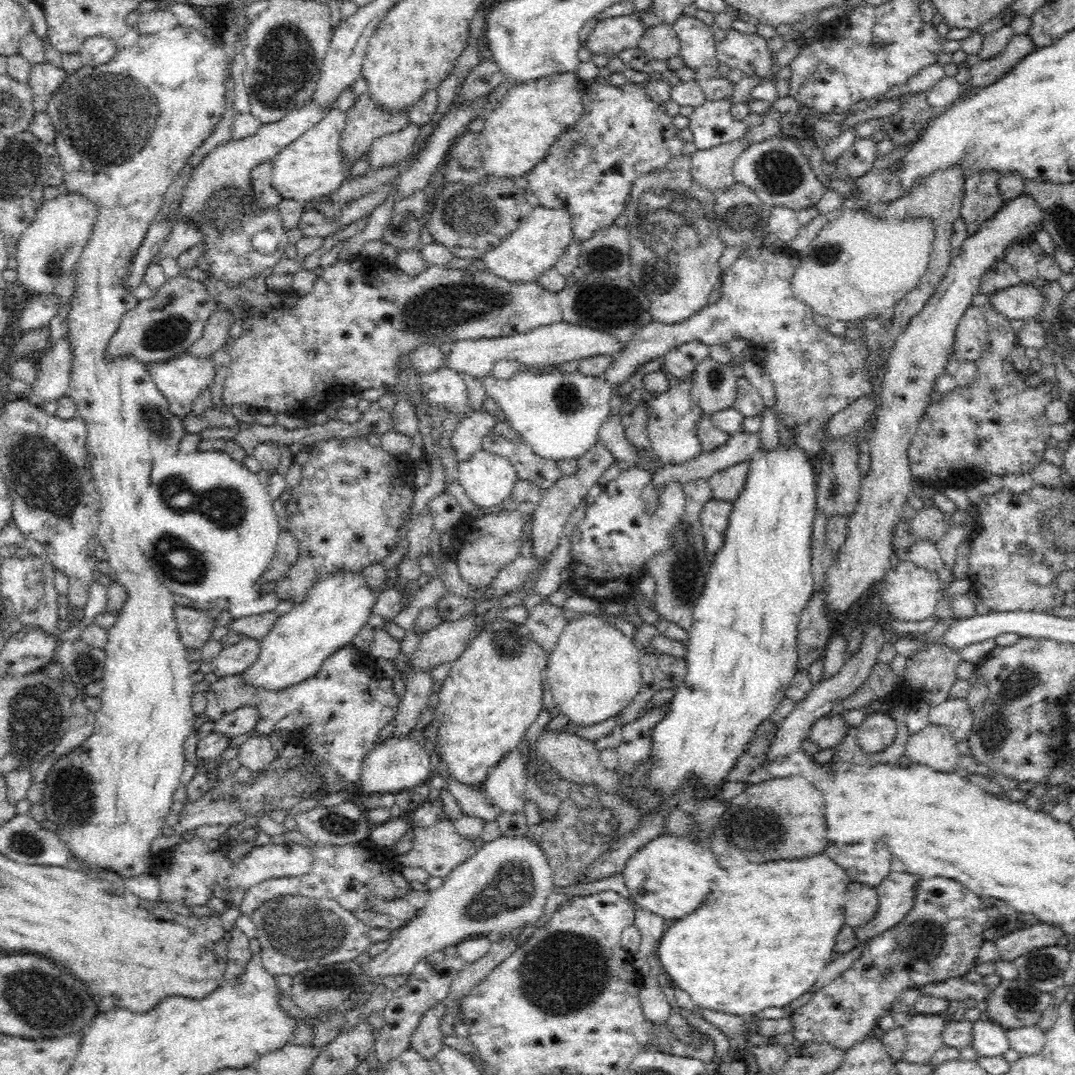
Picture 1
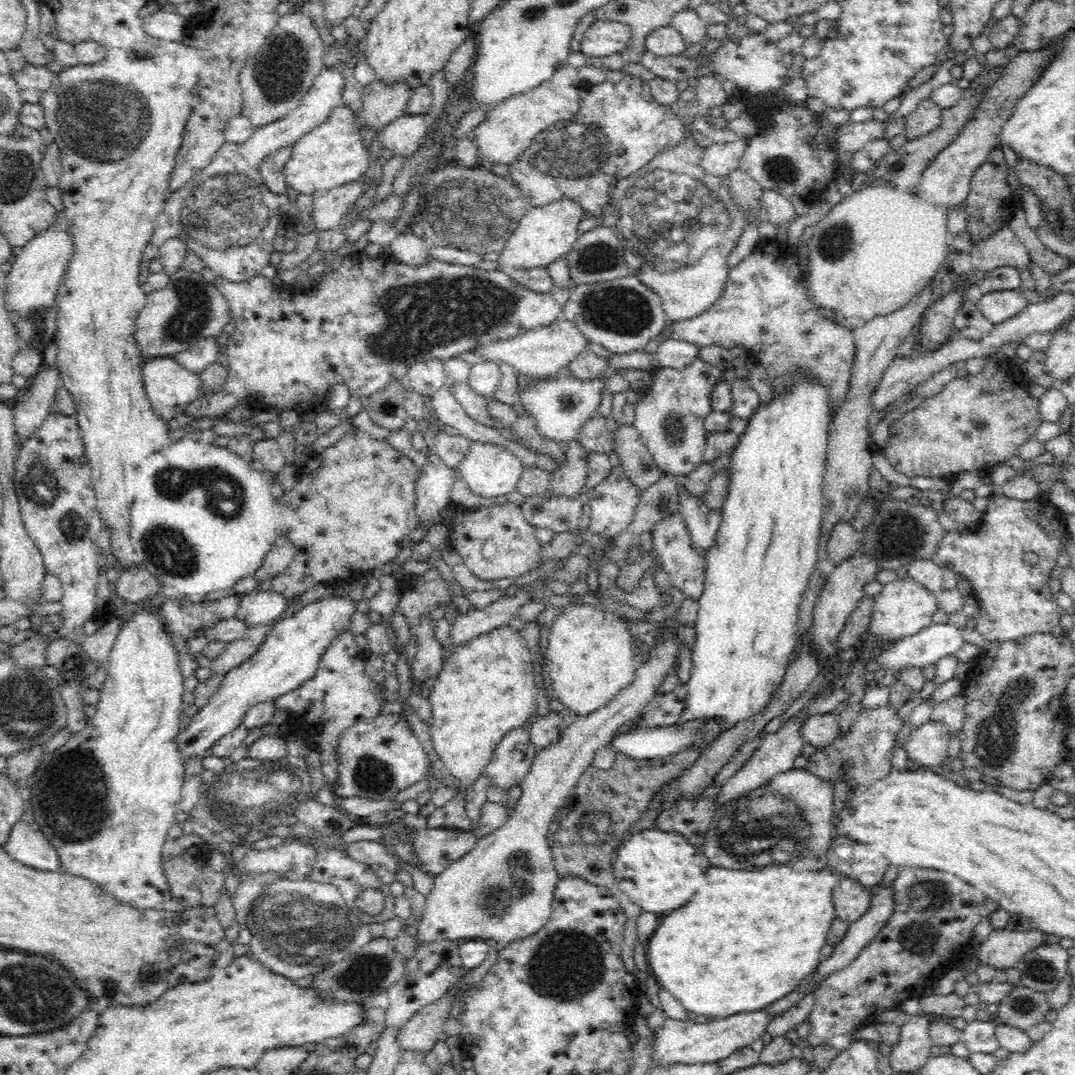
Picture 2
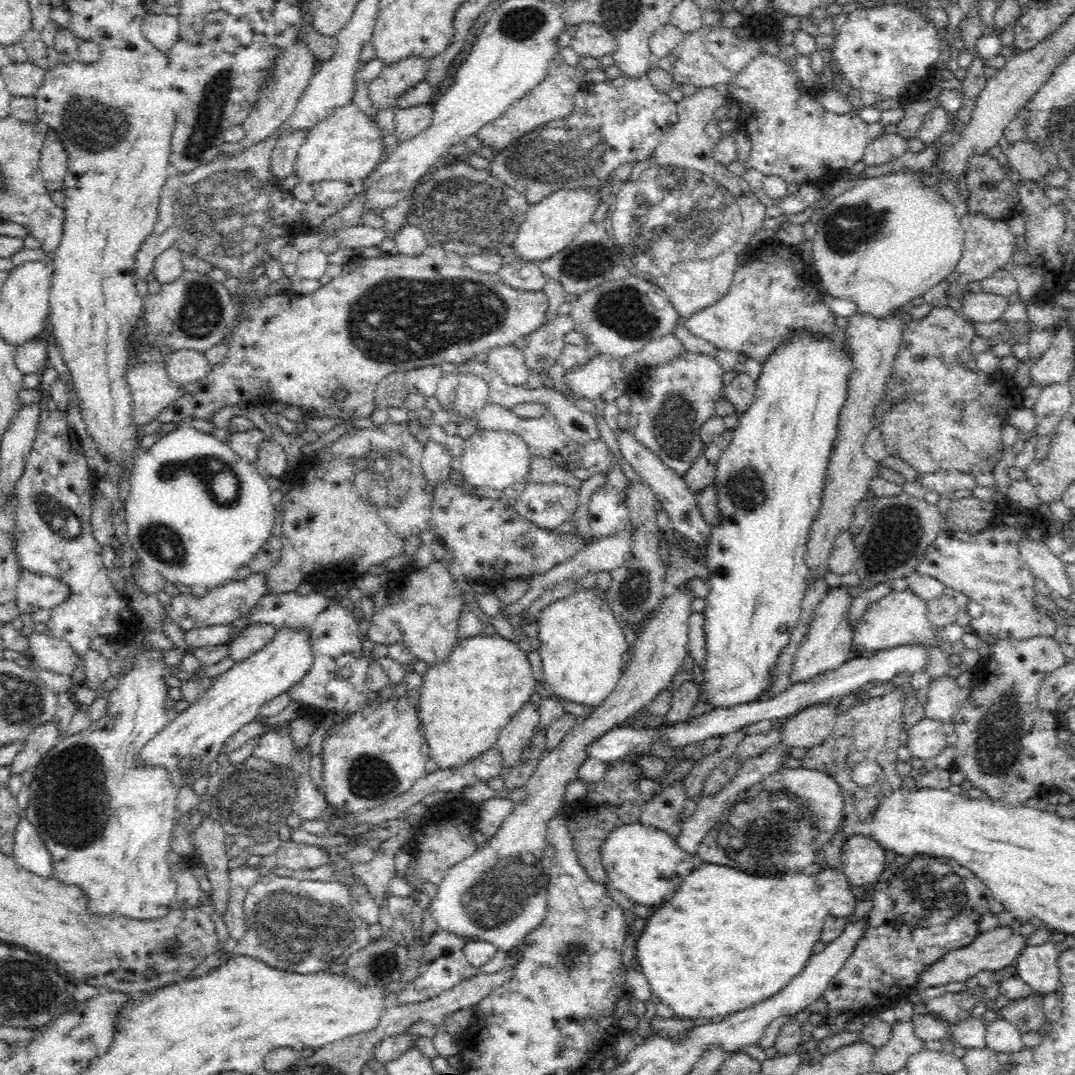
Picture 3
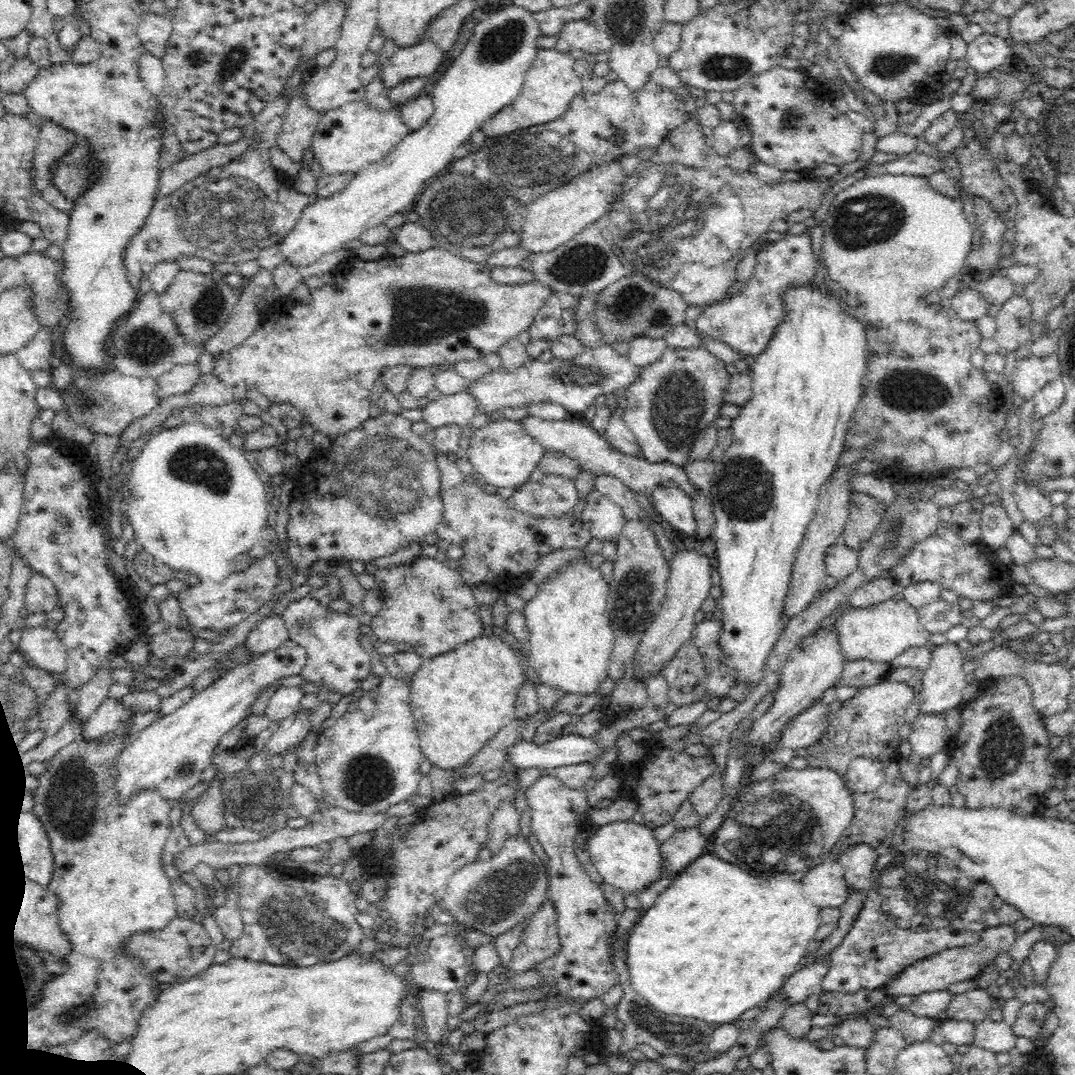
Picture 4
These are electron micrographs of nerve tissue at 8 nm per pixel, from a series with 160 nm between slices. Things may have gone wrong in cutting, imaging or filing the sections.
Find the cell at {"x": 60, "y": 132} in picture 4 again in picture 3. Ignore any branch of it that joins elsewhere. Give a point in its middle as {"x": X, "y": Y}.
{"x": 54, "y": 159}

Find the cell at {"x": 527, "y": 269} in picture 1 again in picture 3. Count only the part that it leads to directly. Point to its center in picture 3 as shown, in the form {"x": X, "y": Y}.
{"x": 550, "y": 226}

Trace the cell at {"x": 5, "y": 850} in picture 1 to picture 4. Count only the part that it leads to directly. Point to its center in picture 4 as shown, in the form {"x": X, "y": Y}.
{"x": 35, "y": 854}

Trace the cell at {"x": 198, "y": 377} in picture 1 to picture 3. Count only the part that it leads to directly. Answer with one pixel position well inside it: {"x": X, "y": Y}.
{"x": 152, "y": 393}

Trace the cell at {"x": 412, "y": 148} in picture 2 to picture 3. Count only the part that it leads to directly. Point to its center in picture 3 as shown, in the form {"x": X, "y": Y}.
{"x": 409, "y": 123}

